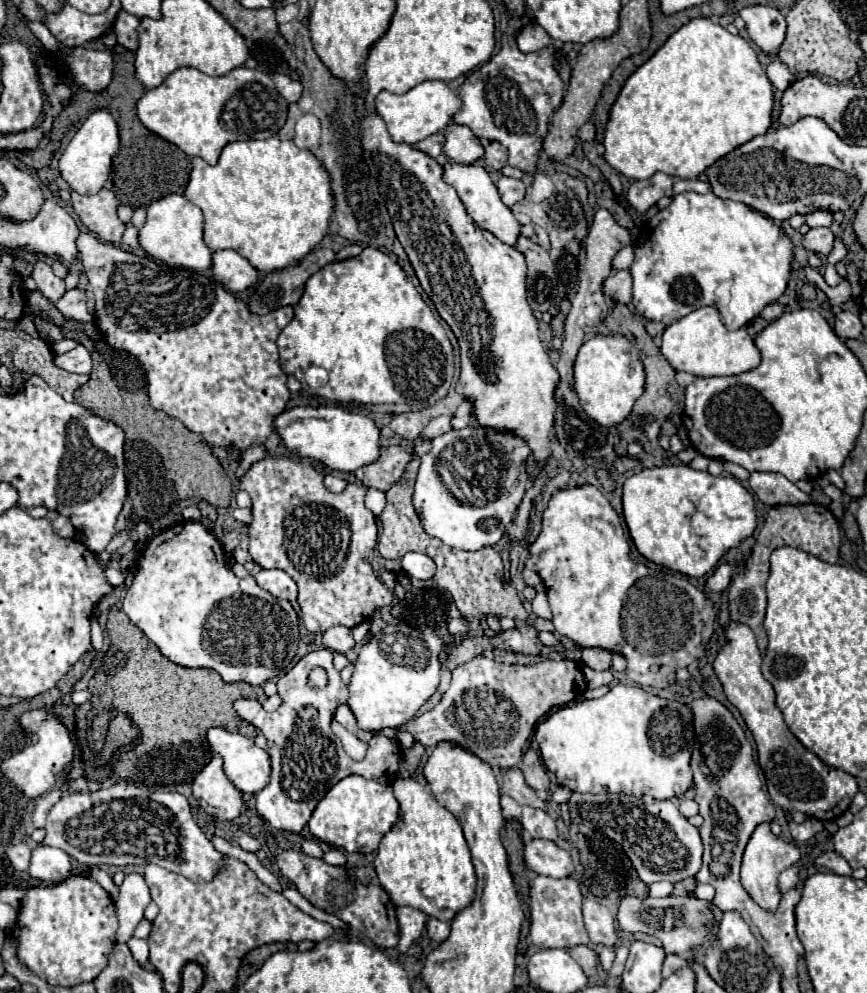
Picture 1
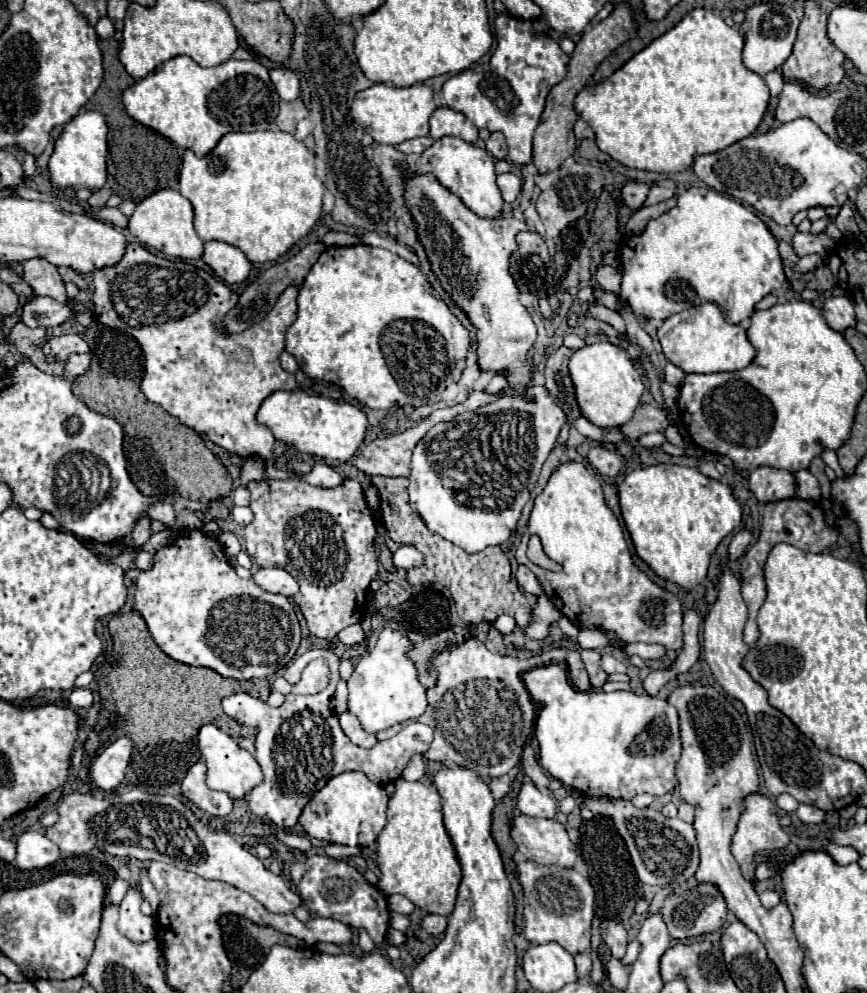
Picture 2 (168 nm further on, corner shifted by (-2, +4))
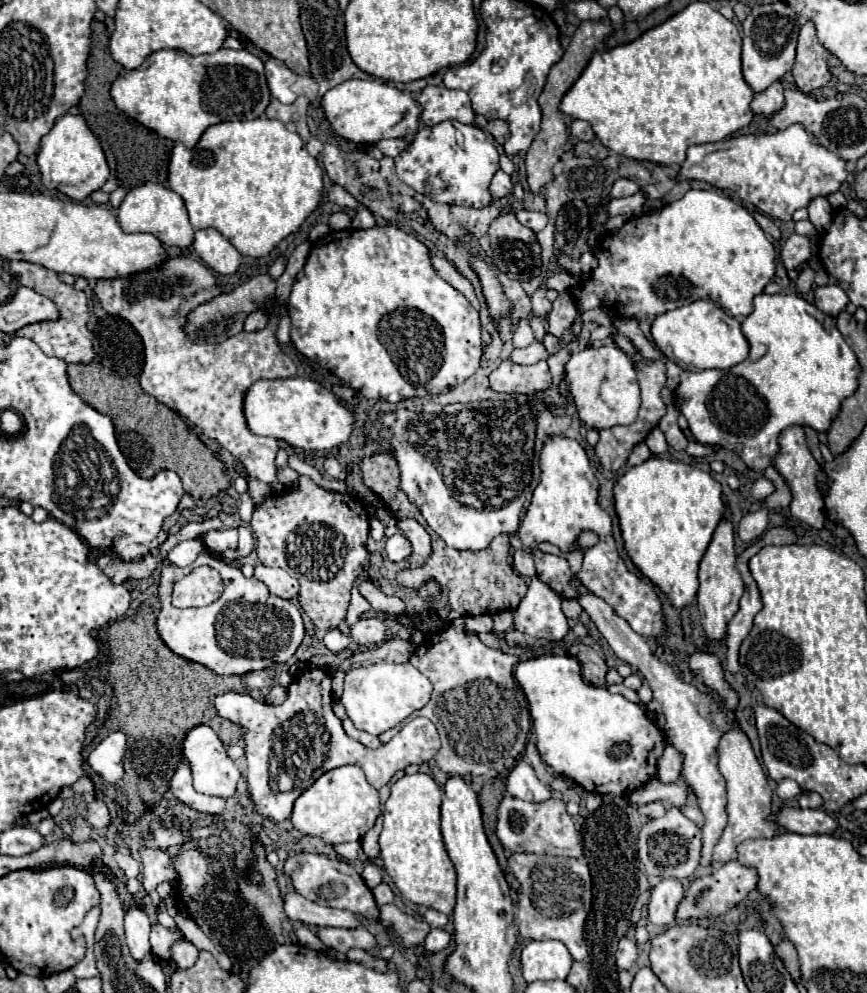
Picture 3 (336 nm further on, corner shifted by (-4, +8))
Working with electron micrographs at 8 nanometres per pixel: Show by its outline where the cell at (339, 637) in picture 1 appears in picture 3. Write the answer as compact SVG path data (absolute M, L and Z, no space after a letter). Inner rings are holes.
M360 619L352 629L350 629L352 641L356 641L360 647L370 647L370 645L380 645L386 641L386 625L380 619Z

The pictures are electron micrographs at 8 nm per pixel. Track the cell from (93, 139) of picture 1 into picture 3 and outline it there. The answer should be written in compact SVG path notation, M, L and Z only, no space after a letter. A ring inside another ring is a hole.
M64 115L54 123L54 127L40 139L36 165L46 189L56 189L74 201L84 201L94 191L102 189L110 177L110 167L106 163L100 141L88 129L82 115Z

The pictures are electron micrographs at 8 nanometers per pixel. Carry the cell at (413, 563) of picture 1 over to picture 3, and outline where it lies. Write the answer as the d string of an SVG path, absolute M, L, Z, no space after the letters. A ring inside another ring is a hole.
M396 533L392 535L388 541L386 541L386 553L388 553L388 559L394 561L394 563L402 563L404 559L408 559L412 547L408 545L408 539L402 535L402 533Z

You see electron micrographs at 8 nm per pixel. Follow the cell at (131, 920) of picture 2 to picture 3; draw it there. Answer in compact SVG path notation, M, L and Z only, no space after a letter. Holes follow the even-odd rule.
M132 907L126 913L124 927L126 927L126 943L130 947L132 959L134 961L142 961L146 955L150 955L150 943L148 943L150 921L148 921L144 909Z

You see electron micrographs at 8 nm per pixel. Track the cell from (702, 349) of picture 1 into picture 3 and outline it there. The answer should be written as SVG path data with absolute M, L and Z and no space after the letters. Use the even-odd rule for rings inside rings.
M694 301L654 319L652 337L656 347L682 369L730 369L748 357L748 341L740 331L740 321L726 315L712 301Z

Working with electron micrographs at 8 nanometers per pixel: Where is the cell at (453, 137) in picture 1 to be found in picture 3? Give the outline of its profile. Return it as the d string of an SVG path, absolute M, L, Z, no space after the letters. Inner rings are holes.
M428 85L416 97L422 113L420 121L424 125L436 125L446 119L456 119L460 123L472 123L474 111L470 97L464 91L448 89L444 85Z

